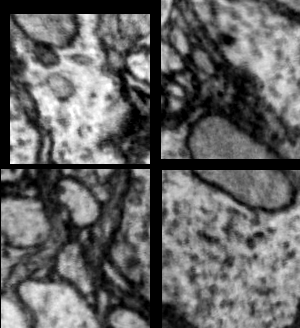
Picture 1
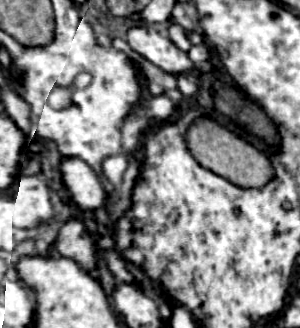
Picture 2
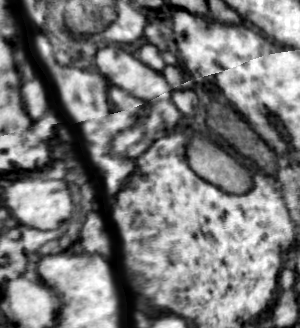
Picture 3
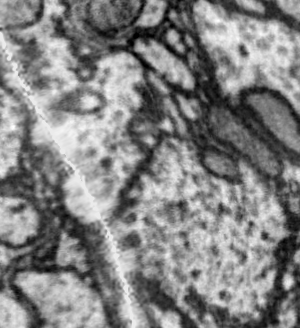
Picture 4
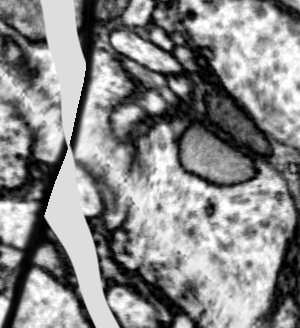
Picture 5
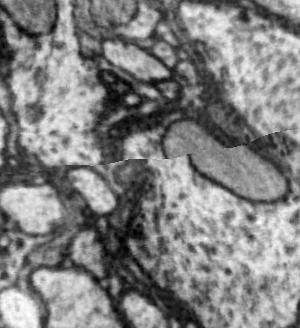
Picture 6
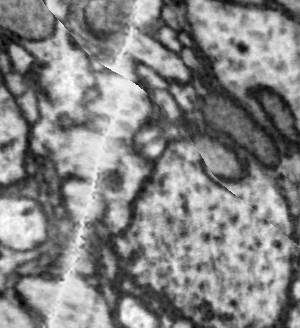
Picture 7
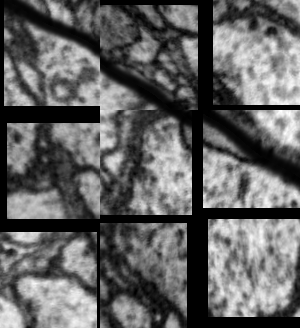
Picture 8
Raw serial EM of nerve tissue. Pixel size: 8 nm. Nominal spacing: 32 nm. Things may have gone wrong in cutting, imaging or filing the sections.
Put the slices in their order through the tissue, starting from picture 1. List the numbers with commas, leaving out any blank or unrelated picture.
1, 6, 8, 2, 5, 3, 7, 4

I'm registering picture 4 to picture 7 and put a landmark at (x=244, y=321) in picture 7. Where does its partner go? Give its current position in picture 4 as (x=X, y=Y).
(x=234, y=313)

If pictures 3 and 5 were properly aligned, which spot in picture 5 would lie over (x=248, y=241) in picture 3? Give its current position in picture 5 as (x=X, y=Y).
(x=243, y=230)

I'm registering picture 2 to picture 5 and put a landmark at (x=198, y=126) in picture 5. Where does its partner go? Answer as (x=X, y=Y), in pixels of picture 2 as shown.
(x=206, y=125)

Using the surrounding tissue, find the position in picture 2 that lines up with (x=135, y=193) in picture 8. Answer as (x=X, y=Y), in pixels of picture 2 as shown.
(x=135, y=202)

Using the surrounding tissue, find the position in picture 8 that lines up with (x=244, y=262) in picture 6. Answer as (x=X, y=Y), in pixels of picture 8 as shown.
(x=241, y=232)

